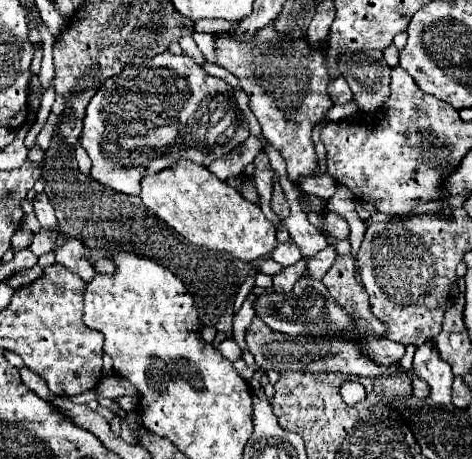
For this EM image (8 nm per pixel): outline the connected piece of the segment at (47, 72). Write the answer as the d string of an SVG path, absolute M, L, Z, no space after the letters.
M45 29L45 47L43 47L43 61L41 61L41 71L39 71L39 83L41 83L41 93L45 93L51 87L51 81L55 77L53 69L53 59L51 59L51 47L53 47L53 35L49 35L49 29Z

